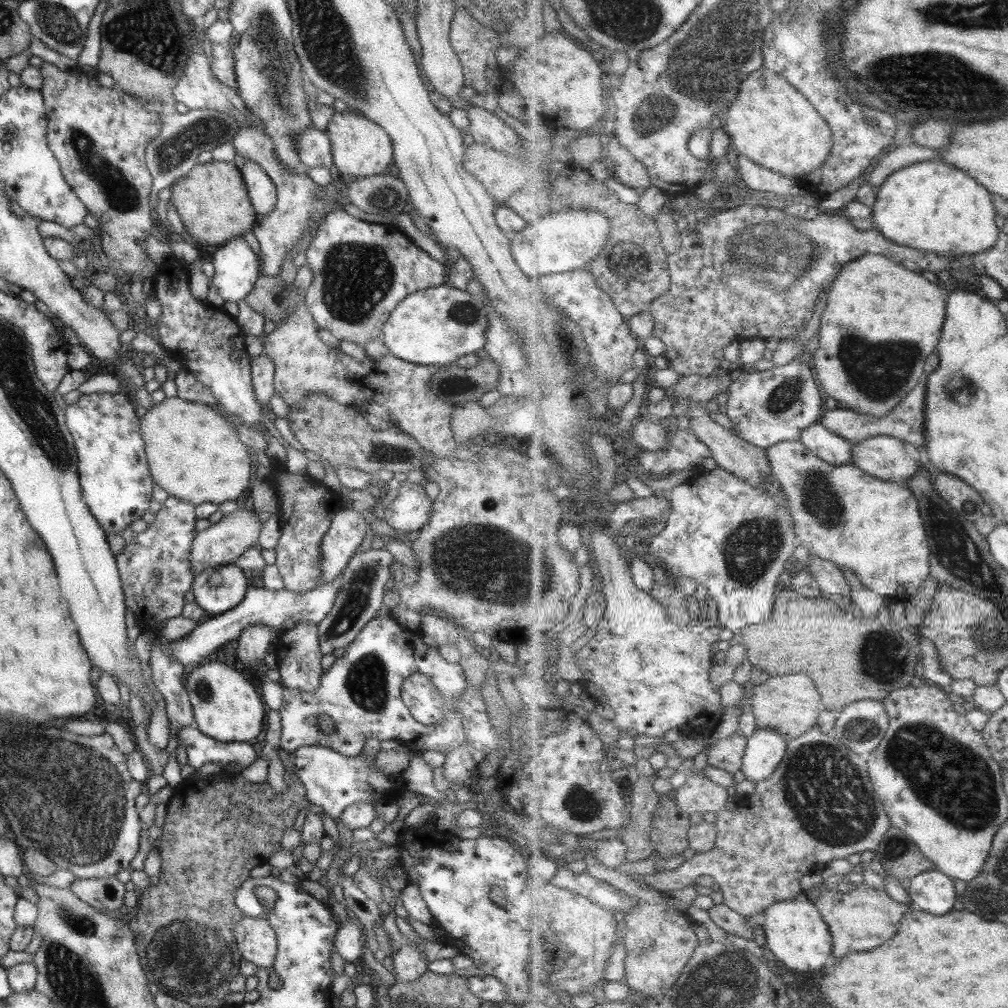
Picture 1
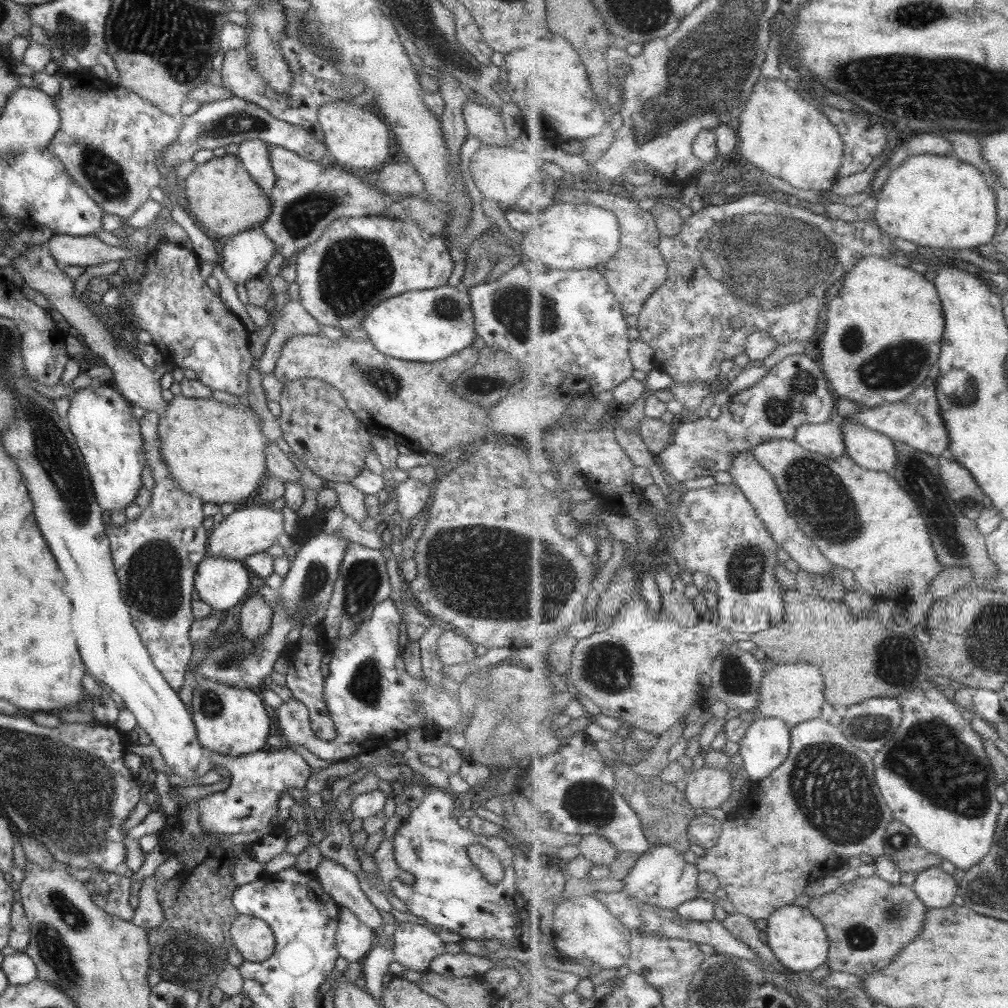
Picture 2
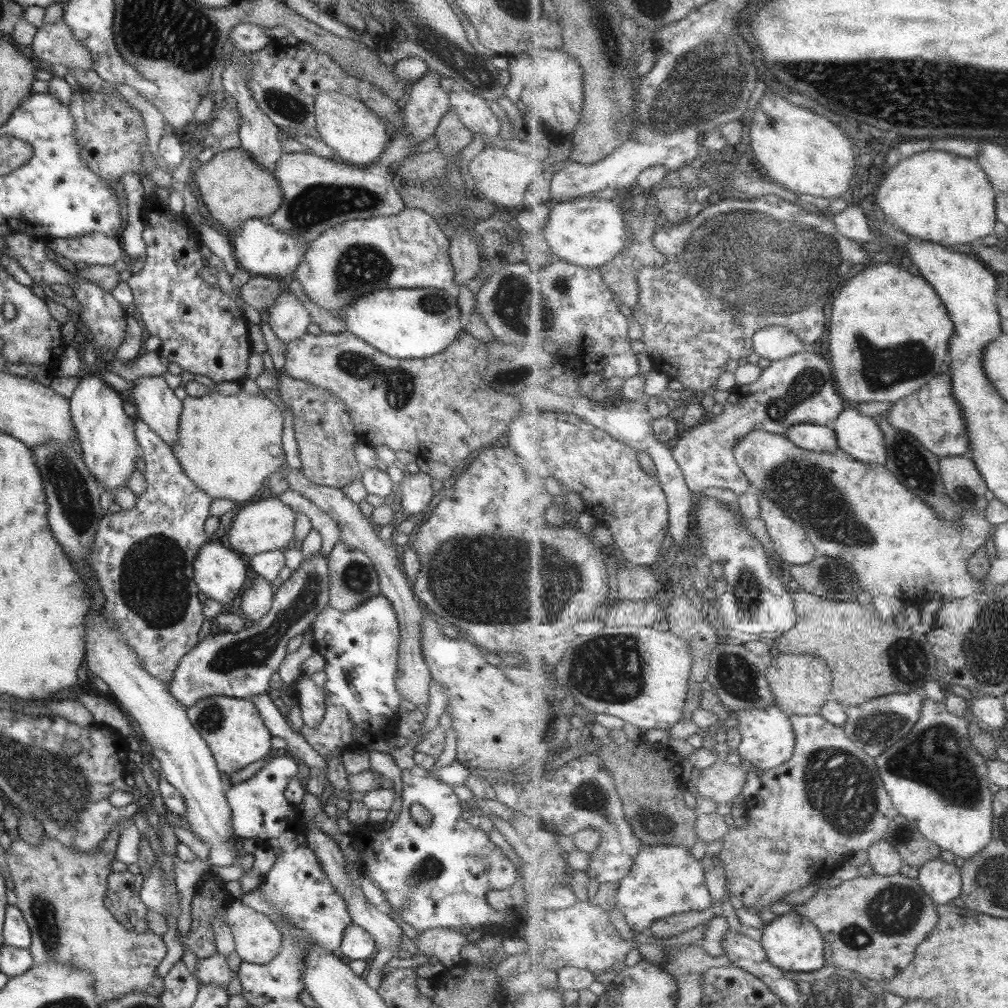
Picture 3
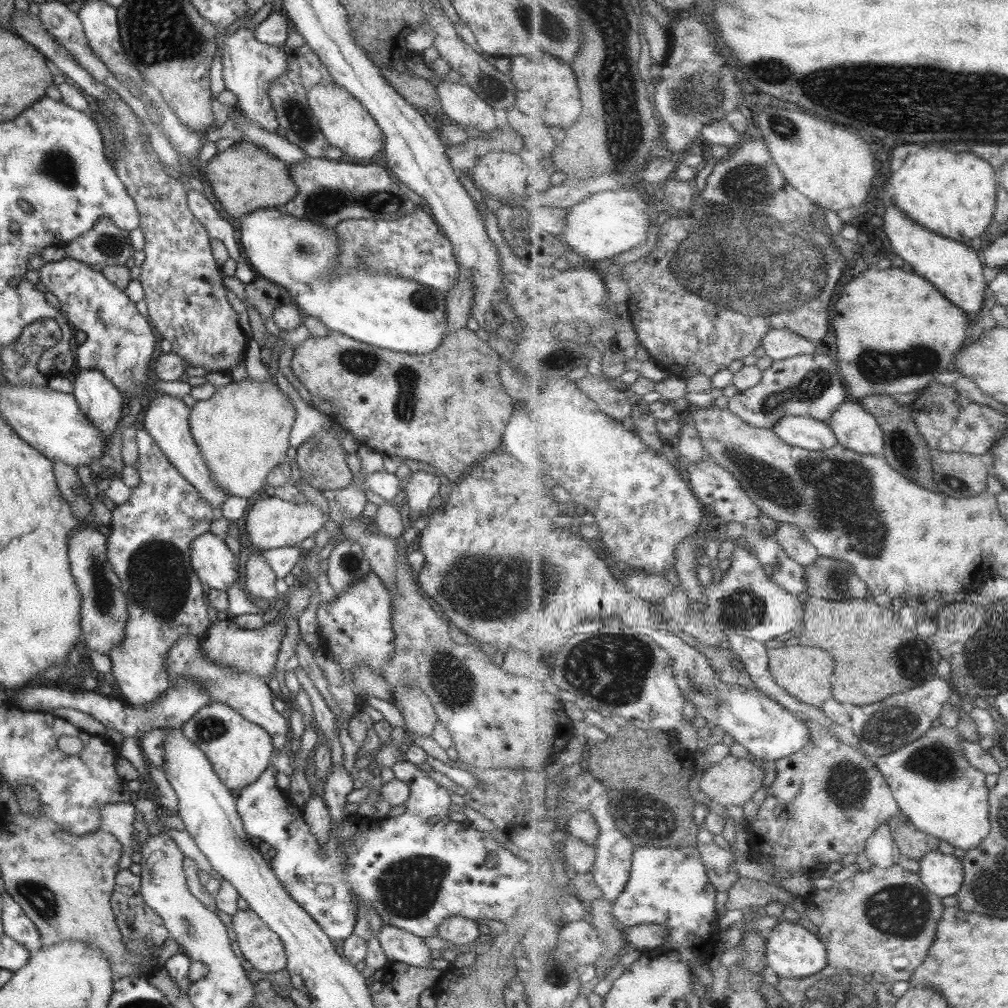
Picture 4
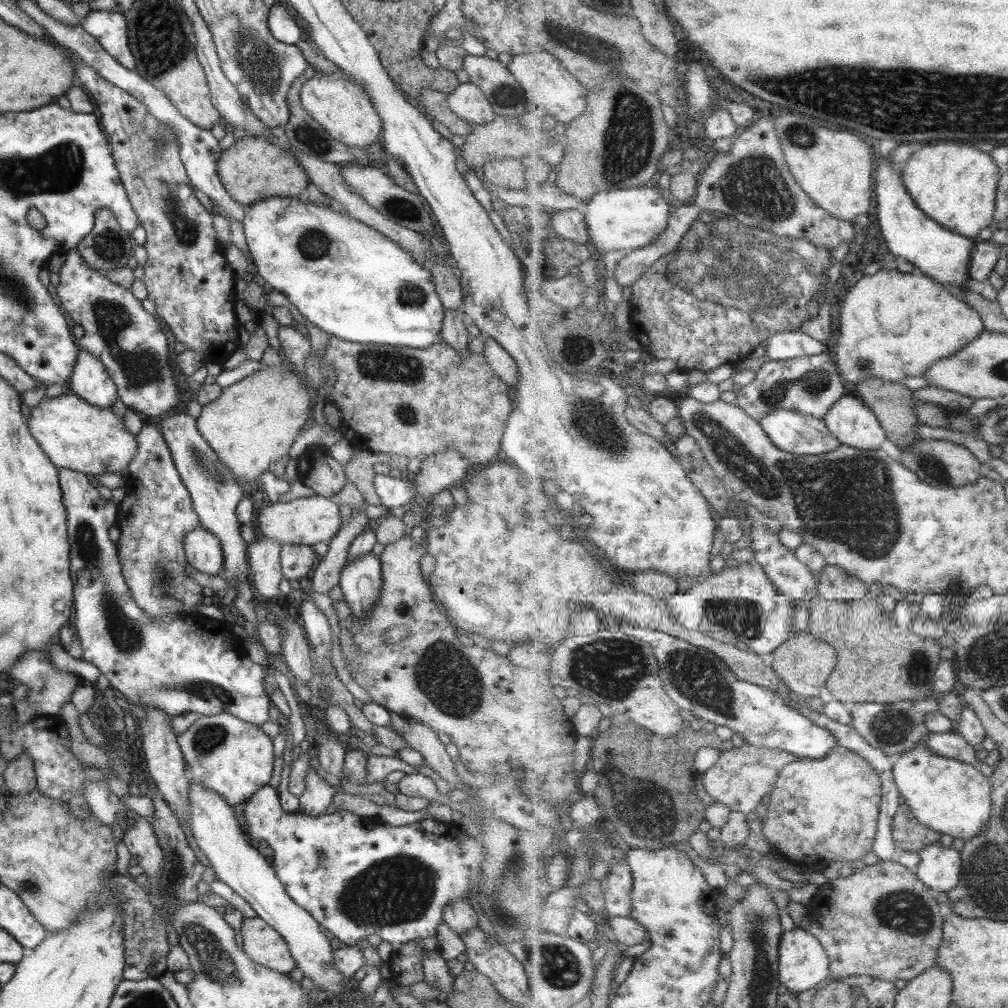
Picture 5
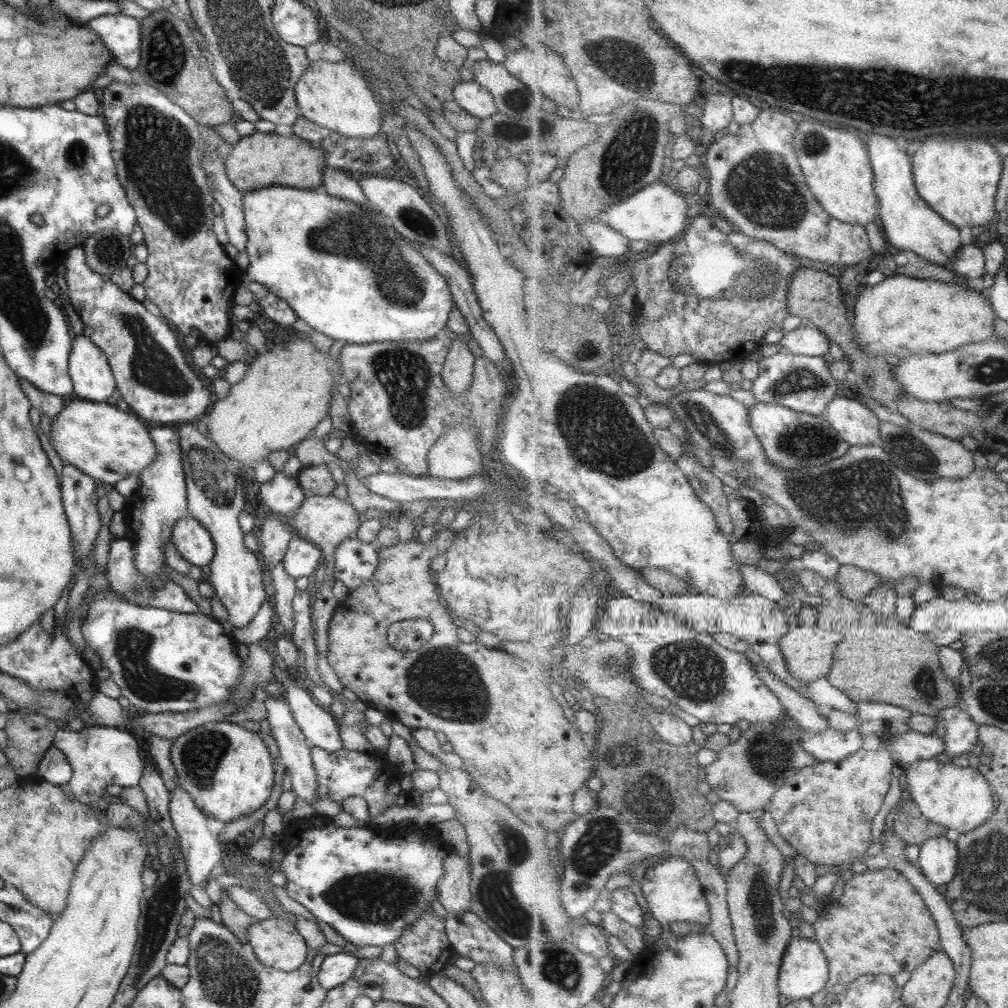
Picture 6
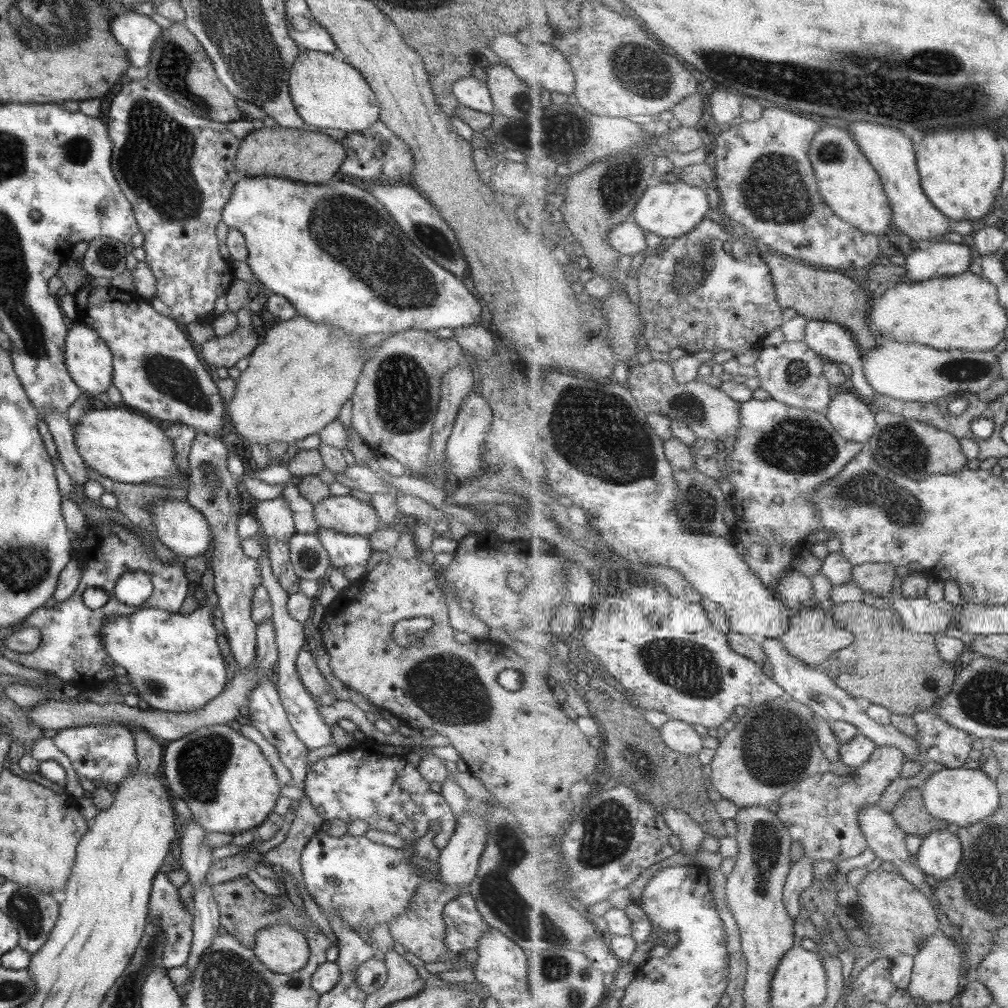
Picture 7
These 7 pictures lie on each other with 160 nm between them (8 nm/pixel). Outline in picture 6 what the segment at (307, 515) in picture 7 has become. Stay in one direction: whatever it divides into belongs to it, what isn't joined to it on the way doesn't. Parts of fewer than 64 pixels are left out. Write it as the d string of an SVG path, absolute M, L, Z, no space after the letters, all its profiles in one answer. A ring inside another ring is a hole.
M277 471L269 482L260 483L259 498L270 509L270 512L276 516L280 516L283 520L290 520L288 518L293 514L295 509L298 509L300 502L305 498L296 477L285 476L285 473Z

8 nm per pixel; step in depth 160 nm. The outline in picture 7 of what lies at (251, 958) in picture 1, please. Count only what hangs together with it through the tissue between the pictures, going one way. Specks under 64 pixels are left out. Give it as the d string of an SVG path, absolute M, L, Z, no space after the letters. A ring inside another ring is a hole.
M269 925L254 934L255 958L277 974L291 975L308 959L308 944L301 932L289 925Z

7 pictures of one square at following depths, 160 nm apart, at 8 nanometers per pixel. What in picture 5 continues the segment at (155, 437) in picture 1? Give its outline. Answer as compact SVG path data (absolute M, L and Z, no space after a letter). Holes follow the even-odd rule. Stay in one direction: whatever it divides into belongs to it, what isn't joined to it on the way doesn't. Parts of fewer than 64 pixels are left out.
M286 363L272 367L263 365L254 374L223 388L215 400L201 406L195 419L196 429L217 455L218 461L232 474L234 481L243 485L245 490L256 489L260 474L268 470L269 464L288 454L299 429L311 419L312 402L311 394Z

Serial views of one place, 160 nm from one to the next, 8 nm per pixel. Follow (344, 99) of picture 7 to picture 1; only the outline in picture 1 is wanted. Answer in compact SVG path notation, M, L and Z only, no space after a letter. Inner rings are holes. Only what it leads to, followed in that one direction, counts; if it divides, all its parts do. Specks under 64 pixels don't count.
M334 112L326 124L326 135L330 142L332 163L341 176L373 176L386 174L387 164L392 158L392 144L388 134L374 122L355 112Z

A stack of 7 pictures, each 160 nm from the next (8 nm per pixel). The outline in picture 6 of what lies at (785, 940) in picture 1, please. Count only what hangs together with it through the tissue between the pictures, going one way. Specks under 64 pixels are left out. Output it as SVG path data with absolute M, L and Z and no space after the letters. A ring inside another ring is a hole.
M793 937L780 972L780 993L789 1002L810 1000L829 986L830 962L816 940Z

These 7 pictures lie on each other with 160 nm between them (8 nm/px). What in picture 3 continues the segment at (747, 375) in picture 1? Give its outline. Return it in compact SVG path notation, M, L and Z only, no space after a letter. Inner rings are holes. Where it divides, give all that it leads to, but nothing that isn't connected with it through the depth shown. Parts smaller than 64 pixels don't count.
M803 350L772 361L762 370L755 387L737 385L729 392L730 397L720 415L709 415L700 425L689 428L674 443L672 453L682 468L688 487L699 493L705 488L726 489L737 496L749 493L752 483L738 465L734 453L739 440L754 430L785 434L801 422L833 428L845 406L843 396L835 388L833 371L825 358Z

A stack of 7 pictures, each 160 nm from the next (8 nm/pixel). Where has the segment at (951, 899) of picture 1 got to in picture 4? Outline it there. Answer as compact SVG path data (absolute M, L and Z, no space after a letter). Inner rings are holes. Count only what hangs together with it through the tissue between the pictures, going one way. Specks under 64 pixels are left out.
M934 850L920 861L919 874L928 889L937 898L956 896L964 885L963 862L953 854L943 854Z

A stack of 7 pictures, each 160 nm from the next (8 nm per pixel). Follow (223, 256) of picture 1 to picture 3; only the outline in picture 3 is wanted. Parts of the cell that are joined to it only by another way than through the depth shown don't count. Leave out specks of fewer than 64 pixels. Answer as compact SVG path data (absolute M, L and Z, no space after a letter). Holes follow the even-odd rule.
M249 218L232 235L233 257L240 269L250 276L277 277L289 279L297 270L297 263L301 262L309 244L297 241L292 234L283 234L272 227L267 218Z

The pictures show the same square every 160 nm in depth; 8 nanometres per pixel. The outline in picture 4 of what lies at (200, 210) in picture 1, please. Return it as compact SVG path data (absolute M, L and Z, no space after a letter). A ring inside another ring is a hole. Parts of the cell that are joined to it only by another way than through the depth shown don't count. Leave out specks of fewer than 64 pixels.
M245 140L237 141L224 151L215 153L208 159L204 171L213 196L223 212L233 218L239 219L259 208L282 208L296 193L287 165L267 153L265 148Z

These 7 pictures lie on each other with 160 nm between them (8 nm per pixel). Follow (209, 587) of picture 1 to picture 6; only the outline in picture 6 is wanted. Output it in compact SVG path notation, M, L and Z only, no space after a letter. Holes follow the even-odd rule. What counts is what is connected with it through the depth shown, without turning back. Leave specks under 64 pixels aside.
M189 514L183 519L175 521L173 530L170 533L171 547L175 547L178 553L193 566L200 569L207 569L208 564L214 555L214 544L211 540L210 534L201 527L201 524L194 520Z

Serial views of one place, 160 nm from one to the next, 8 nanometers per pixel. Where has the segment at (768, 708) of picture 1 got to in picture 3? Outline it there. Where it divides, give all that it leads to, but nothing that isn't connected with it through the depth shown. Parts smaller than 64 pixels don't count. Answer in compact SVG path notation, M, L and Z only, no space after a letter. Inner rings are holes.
M773 652L768 662L767 678L776 705L788 715L821 714L825 703L832 698L833 673L828 662L820 656Z

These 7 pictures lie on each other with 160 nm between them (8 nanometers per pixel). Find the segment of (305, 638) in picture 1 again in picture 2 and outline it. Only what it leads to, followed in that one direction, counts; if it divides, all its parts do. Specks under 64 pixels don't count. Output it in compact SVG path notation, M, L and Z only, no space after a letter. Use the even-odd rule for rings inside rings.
M296 637L292 645L288 645L284 654L289 661L284 674L284 685L291 691L291 696L299 700L299 702L304 704L305 708L307 708L313 735L315 735L317 739L321 739L321 741L331 741L335 739L337 732L334 730L322 697L324 678L321 676L321 673L319 673L319 660L321 660L321 656L323 656L324 653L323 647L320 644L301 641Z

